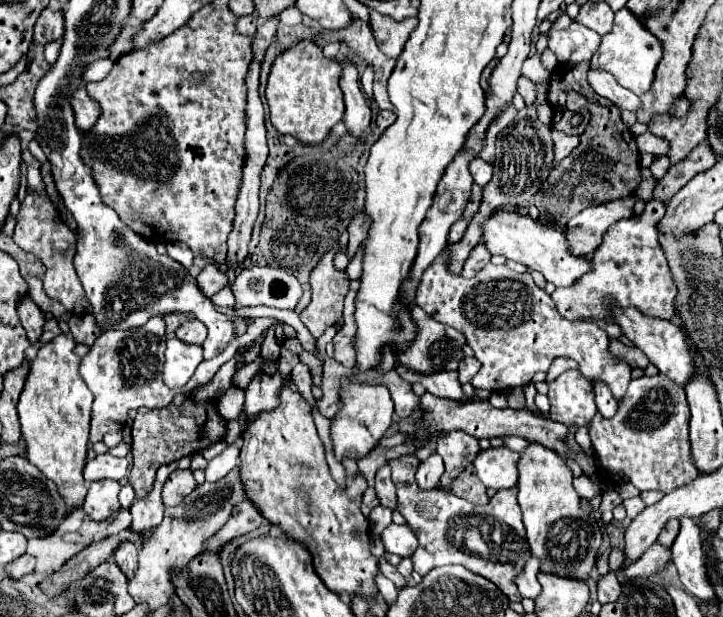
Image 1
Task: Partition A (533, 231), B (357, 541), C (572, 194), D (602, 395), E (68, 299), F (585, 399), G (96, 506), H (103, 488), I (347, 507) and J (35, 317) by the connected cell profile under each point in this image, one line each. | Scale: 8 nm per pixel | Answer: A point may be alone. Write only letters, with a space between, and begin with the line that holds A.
A
B I
C
D
E
F
G H
J

